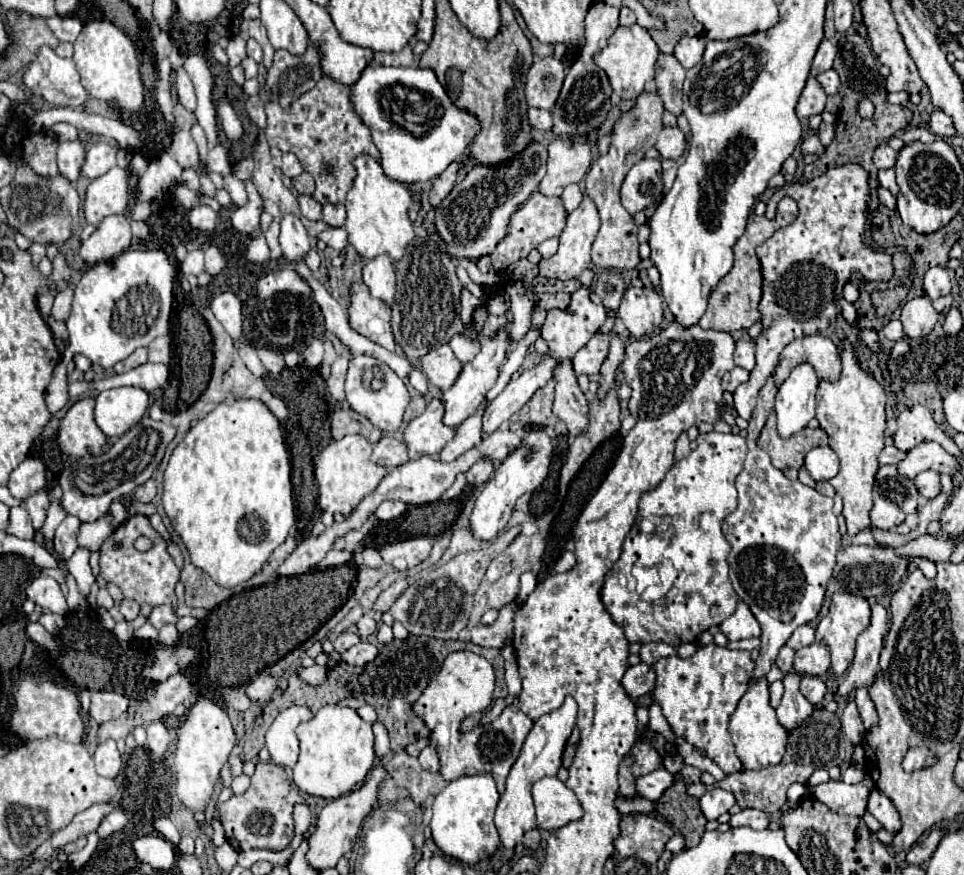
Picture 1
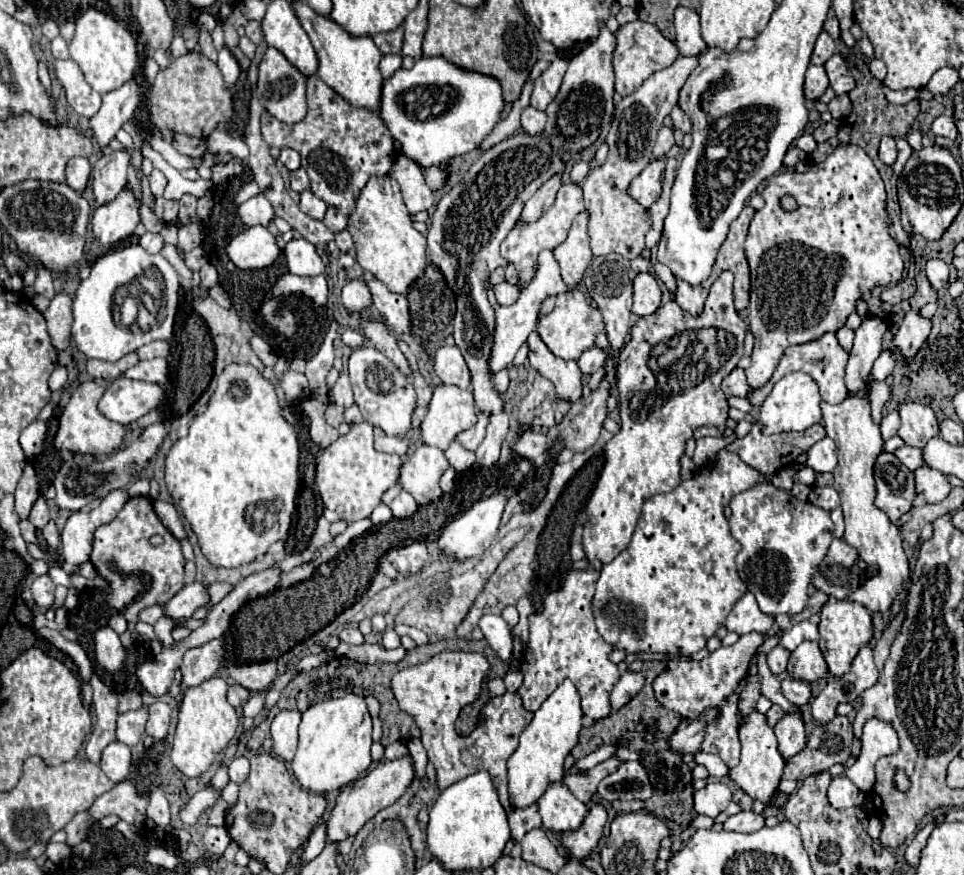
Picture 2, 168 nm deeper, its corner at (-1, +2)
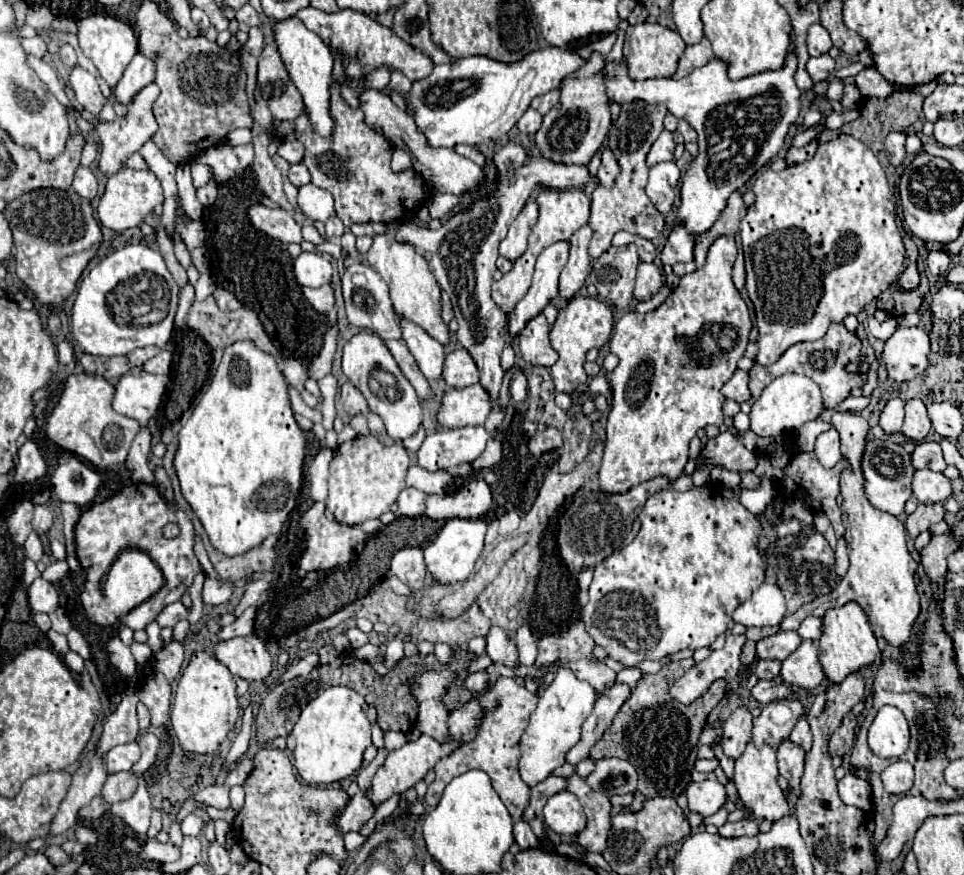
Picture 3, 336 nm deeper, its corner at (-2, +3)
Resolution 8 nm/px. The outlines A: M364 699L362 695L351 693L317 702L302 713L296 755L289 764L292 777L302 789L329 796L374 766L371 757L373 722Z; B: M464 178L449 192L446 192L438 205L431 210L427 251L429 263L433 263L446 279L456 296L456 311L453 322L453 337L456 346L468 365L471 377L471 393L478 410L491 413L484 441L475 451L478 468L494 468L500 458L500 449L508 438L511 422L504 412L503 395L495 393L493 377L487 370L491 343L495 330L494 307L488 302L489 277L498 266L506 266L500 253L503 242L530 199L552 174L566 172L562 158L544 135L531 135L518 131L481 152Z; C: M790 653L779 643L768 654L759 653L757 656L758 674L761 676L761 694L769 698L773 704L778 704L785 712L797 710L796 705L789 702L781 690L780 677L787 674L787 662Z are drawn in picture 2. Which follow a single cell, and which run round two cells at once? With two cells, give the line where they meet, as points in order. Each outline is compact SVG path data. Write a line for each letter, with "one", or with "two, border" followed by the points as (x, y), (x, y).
A: one
B: one
C: two, border (767, 654), (767, 666), (779, 677)

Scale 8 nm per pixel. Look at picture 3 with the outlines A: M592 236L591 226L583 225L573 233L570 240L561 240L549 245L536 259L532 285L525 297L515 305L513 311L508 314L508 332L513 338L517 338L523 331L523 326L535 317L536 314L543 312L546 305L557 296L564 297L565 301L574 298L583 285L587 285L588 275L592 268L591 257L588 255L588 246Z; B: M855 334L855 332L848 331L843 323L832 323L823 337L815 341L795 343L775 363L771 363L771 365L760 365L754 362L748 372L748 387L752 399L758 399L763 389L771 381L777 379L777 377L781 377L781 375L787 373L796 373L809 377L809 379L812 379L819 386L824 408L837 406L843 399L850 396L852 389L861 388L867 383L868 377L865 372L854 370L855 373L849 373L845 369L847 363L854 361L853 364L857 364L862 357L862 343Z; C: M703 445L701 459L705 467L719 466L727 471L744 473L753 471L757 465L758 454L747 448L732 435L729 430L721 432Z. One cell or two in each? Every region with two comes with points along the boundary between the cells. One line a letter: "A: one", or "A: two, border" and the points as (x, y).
A: two, border (569, 240), (568, 259), (558, 276), (558, 295)
B: one
C: one

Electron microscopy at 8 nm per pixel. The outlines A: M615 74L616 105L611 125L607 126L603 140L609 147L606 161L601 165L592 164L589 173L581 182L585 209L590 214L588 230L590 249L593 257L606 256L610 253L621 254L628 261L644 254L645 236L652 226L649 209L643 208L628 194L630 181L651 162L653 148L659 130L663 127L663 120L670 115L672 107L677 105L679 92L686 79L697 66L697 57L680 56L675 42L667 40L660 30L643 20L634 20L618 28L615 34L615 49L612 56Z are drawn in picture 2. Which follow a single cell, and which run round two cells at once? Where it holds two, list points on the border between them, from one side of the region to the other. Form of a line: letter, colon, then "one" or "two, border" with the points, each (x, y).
A: two, border (679, 55), (666, 67), (654, 71), (634, 91), (618, 98)

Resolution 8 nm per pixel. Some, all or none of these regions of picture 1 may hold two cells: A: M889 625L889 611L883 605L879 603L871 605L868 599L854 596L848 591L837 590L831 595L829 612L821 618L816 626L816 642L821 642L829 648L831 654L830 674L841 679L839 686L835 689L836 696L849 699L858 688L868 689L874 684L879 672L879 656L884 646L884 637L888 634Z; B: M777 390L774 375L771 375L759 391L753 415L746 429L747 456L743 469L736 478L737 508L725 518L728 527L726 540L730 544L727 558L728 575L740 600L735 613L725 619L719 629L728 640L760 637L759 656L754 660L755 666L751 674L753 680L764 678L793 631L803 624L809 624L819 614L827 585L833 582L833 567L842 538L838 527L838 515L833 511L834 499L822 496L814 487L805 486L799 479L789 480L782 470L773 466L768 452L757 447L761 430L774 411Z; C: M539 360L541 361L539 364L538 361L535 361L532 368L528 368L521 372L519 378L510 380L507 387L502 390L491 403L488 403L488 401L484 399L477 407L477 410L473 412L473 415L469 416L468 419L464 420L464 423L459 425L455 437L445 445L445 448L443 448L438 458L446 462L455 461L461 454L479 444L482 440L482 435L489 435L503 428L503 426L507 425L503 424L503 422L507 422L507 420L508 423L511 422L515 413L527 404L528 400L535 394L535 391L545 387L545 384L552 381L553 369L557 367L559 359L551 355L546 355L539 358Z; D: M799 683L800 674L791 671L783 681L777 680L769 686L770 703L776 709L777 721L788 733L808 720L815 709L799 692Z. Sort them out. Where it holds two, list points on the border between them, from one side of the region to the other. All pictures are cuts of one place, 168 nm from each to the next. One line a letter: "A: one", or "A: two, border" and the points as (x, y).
A: two, border (871, 605), (869, 607), (868, 625), (855, 640), (855, 649), (851, 662), (842, 678)
B: two, border (740, 600), (748, 607), (758, 621), (761, 630), (760, 637)
C: two, border (488, 403), (481, 417), (482, 434)
D: two, border (783, 681), (783, 693), (776, 708)

